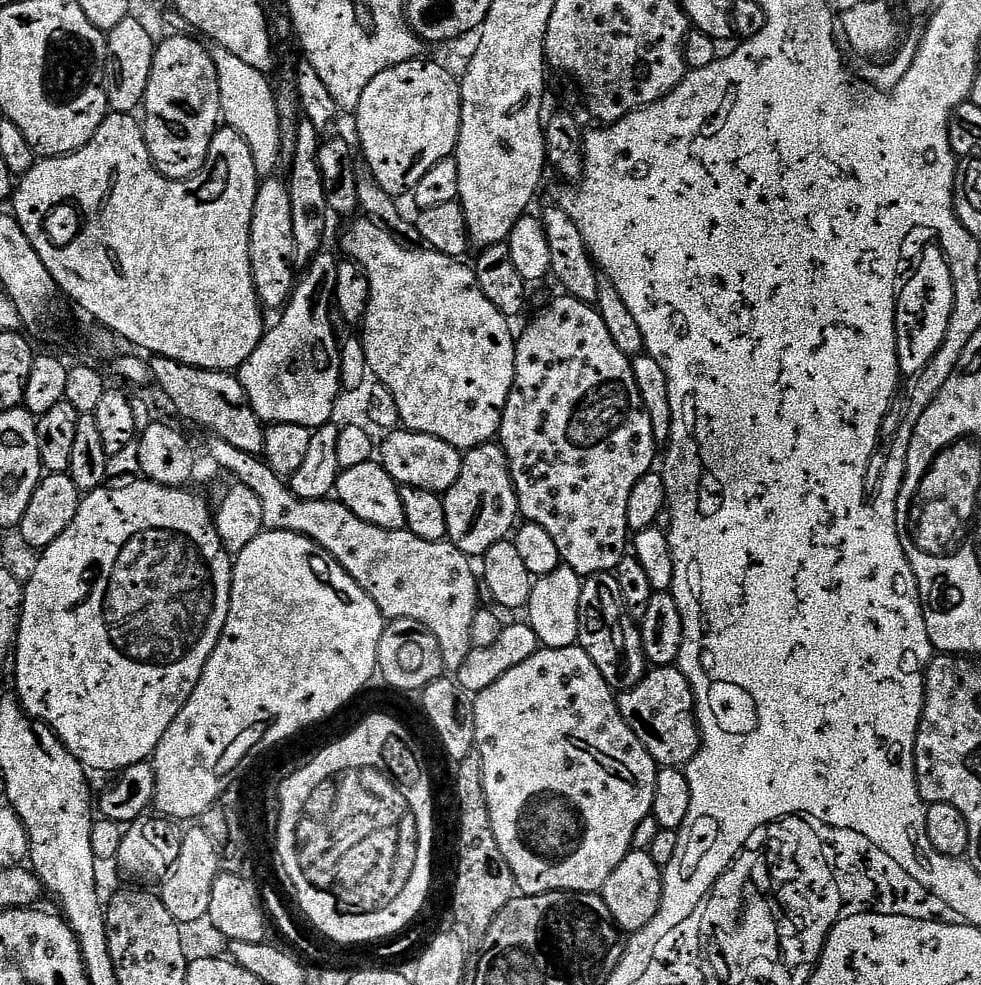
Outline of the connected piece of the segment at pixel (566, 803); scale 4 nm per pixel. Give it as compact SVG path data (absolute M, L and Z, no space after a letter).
M579 646L571 648L546 648L541 647L533 656L526 658L526 662L522 662L518 666L514 666L514 670L506 670L506 674L502 674L502 678L498 678L498 682L494 682L494 686L488 686L486 690L475 693L474 703L471 705L476 715L476 747L475 751L480 752L478 763L482 770L482 778L484 779L484 793L486 794L486 806L490 810L490 822L494 830L494 838L498 842L498 850L502 850L502 858L510 866L510 870L516 879L517 889L526 896L541 896L547 892L594 892L599 893L604 887L606 878L610 878L610 874L614 874L614 870L628 857L628 853L633 851L633 842L635 831L647 816L652 815L652 807L654 806L654 794L656 793L656 773L658 765L654 762L654 758L646 750L646 746L642 746L642 742L638 742L638 734L634 734L634 730L630 730L630 726L626 722L626 718L622 718L620 713L620 701L617 693L612 693L609 677L604 676L598 670L598 666L590 658L590 654L586 654L584 649Z

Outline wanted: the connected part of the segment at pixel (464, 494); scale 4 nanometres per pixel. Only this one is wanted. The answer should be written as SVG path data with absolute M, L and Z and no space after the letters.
M489 442L467 449L462 456L458 482L454 482L443 497L448 531L446 539L469 558L482 558L490 546L505 539L517 527L520 503L512 484L508 459L499 443Z

